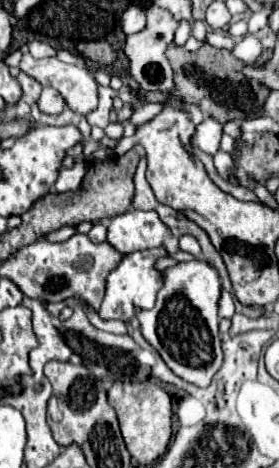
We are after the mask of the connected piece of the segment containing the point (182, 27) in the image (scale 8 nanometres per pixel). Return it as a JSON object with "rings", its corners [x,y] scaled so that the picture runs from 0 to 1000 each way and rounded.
{"rings":[[[642,45],[642,58],[627,66],[627,96],[663,96],[663,88],[685,79],[685,49]]]}

